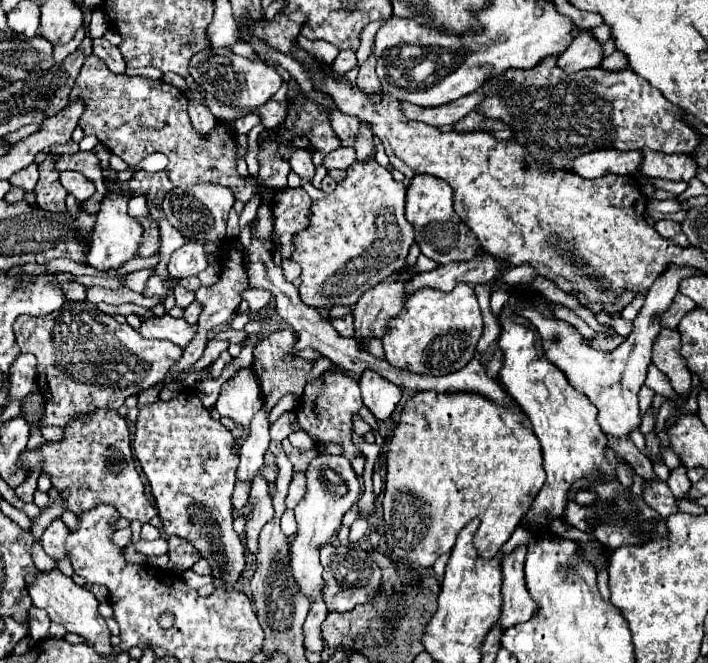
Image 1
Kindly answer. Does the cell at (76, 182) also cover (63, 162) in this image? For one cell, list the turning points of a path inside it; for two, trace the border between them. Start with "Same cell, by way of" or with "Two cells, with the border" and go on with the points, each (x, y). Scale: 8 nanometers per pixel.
Two cells, with the border (60, 172), (72, 170), (84, 174), (95, 185), (96, 192), (93, 197), (93, 200)

